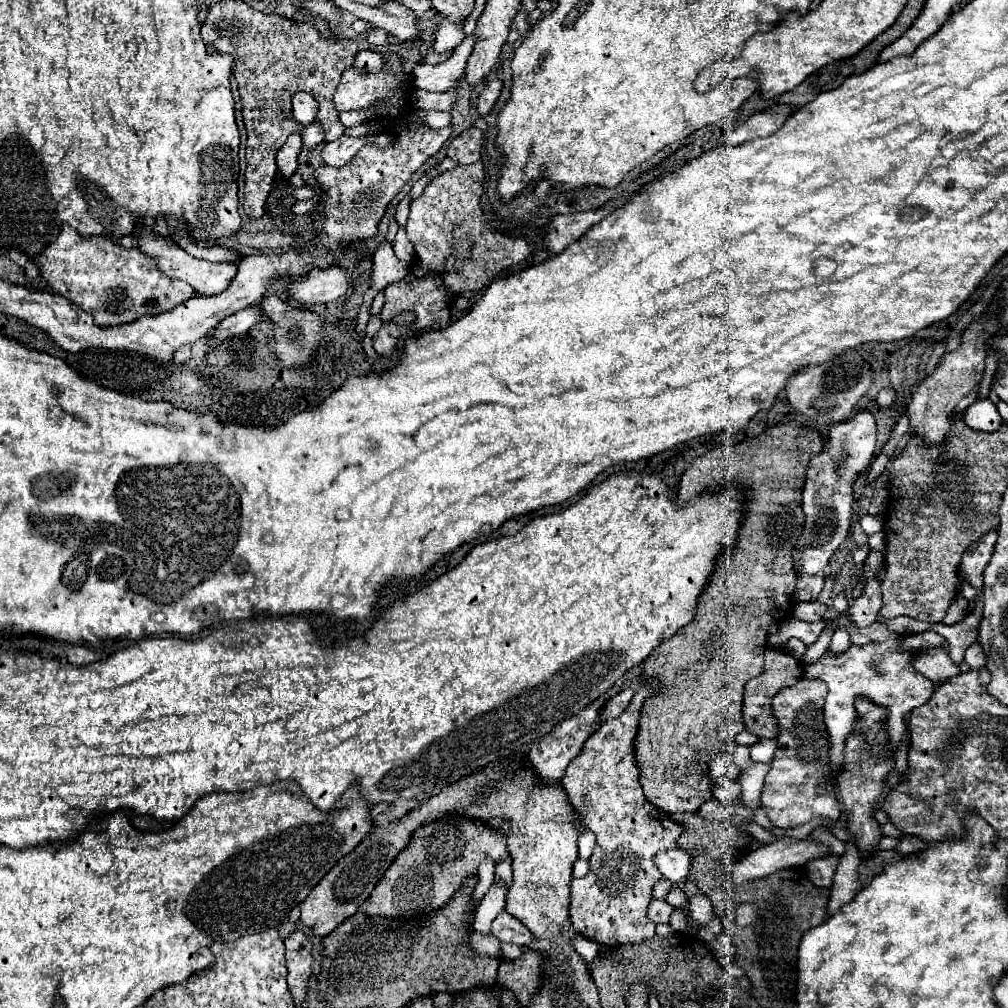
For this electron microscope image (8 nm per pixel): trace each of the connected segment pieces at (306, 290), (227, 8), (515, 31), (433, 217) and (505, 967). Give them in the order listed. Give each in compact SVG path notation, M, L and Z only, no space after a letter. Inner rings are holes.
M332 267L326 271L312 271L304 281L288 281L288 291L302 305L320 305L344 297L352 285L354 277L350 271Z
M218 1L208 9L206 23L200 31L204 43L208 45L208 53L226 53L234 55L234 67L232 75L238 83L240 103L242 103L242 117L248 131L246 141L246 183L244 183L244 211L246 215L256 221L264 215L264 205L276 175L276 149L284 145L288 135L302 133L302 125L290 115L290 99L296 91L306 91L314 95L319 103L319 112L316 121L321 124L325 131L325 142L334 141L344 133L342 123L338 121L338 113L334 109L333 95L336 85L340 83L340 73L348 69L354 63L354 57L358 53L358 43L348 37L322 37L322 33L312 23L298 23L288 21L286 17L268 17L264 13L256 13L250 5L244 5L244 1Z
M522 11L522 13L518 13L518 17L516 17L516 19L514 19L514 23L512 23L512 29L510 29L508 41L518 41L518 39L522 39L522 37L528 33L528 29L530 29L528 13L526 13L526 11Z
M458 165L438 179L434 179L424 193L410 205L410 243L418 253L418 261L410 273L398 281L398 293L388 295L382 307L382 327L374 335L374 351L378 355L396 355L398 343L406 337L420 335L422 331L444 329L450 323L450 303L464 291L480 291L486 287L502 269L520 263L530 255L532 245L526 239L514 239L498 235L484 219L480 209L480 197L484 189L484 165ZM454 237L464 237L474 243L472 257L468 261L458 261L450 255L450 243ZM414 279L414 287L410 281ZM402 311L412 311L416 321L410 327L402 327L394 317Z
M524 951L518 959L500 963L496 983L500 987L514 989L514 995L522 1007L528 1007L528 997L532 997L536 981L540 981L540 955Z

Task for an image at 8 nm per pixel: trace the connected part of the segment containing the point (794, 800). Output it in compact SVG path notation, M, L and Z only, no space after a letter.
M800 679L792 687L784 687L774 695L774 717L778 719L776 753L770 761L770 771L764 777L760 807L766 811L774 827L790 829L808 823L812 817L826 817L836 821L840 817L840 803L834 785L826 783L830 769L830 741L824 725L826 685L822 681Z

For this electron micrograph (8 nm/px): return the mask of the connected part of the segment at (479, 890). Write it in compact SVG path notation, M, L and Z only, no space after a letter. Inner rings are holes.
M484 861L480 867L478 867L478 885L476 885L476 891L472 895L472 905L470 905L470 913L480 905L480 899L484 897L484 893L488 891L488 887L492 885L492 879L494 879L494 861Z

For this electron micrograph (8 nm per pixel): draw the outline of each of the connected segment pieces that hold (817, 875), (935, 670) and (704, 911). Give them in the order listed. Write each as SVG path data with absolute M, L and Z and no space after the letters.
M832 855L832 857L810 861L806 865L806 871L808 871L808 877L814 885L830 887L832 879L834 879L834 873L836 873L836 865L838 865L838 855Z
M930 647L930 649L918 651L912 659L912 665L918 673L932 679L936 685L940 685L948 677L960 673L958 665L950 659L948 651L942 647Z
M696 893L694 897L690 897L690 911L692 911L692 919L698 927L704 927L712 919L712 913L714 913L710 899L702 893Z

